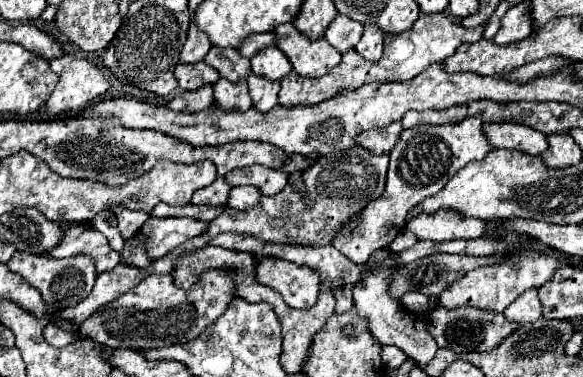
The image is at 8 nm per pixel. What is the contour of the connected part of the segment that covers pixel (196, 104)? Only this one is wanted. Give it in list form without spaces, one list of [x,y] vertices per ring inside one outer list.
[[[204,86],[194,92],[176,94],[168,106],[172,106],[172,110],[176,110],[176,112],[202,112],[202,110],[208,110],[212,106],[212,102],[214,102],[212,88]]]

